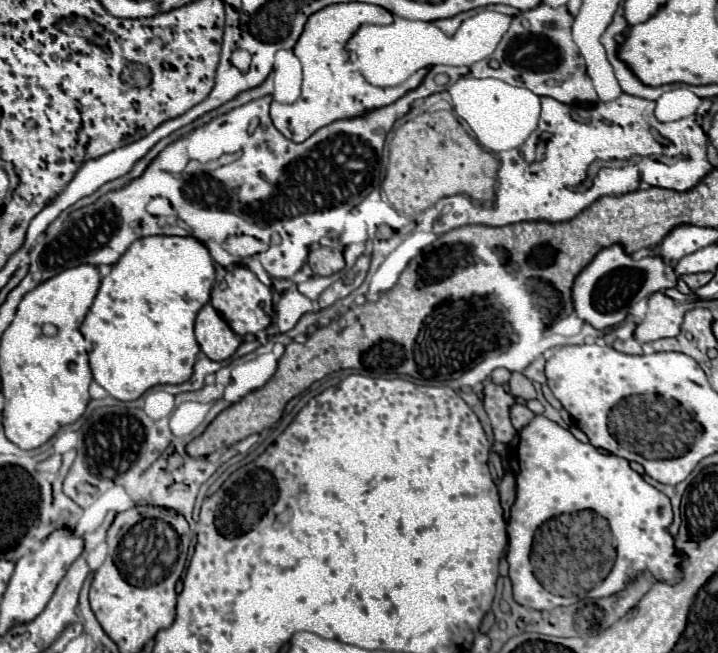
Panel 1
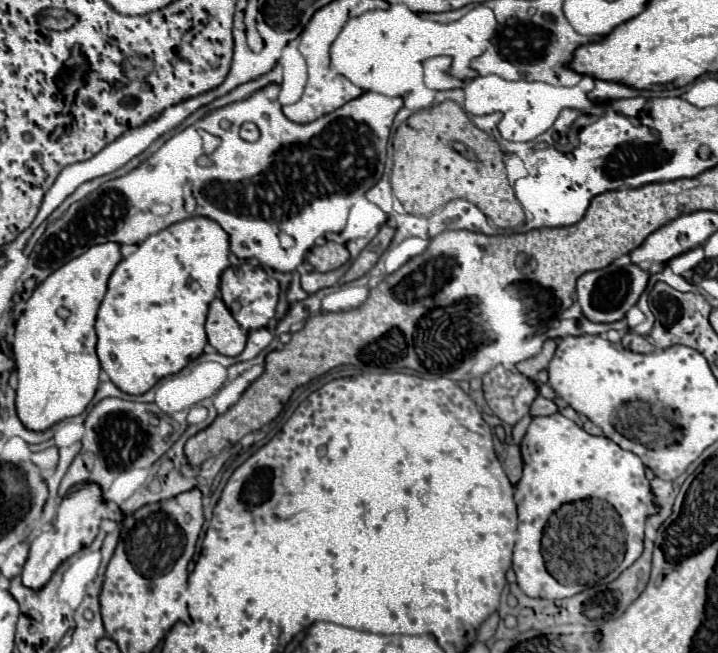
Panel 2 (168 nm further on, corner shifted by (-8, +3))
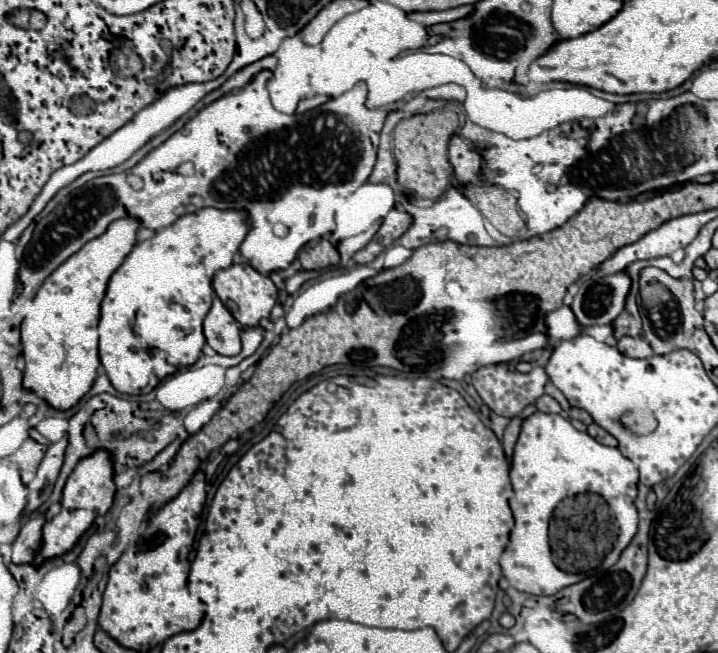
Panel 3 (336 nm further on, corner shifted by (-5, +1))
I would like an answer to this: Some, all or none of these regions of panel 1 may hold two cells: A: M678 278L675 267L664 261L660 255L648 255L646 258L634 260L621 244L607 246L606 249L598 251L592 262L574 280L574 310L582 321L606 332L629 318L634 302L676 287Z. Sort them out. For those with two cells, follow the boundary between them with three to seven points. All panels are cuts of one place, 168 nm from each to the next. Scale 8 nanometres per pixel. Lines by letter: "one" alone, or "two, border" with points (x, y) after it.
A: one

